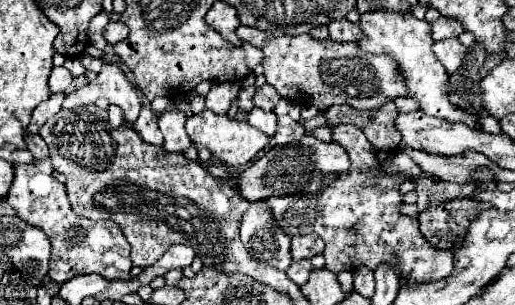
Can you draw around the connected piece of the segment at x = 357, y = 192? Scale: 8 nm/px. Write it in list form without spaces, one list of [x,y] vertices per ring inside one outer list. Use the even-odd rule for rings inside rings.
[[[331,125],[333,141],[347,149],[351,171],[317,195],[269,197],[263,203],[271,209],[277,225],[289,235],[321,235],[325,241],[325,269],[353,271],[357,267],[377,269],[381,263],[393,267],[409,283],[429,283],[453,275],[453,251],[433,247],[419,231],[419,219],[399,213],[403,195],[397,193],[403,181],[419,175],[419,167],[399,155],[399,151],[381,151],[371,147],[367,137],[355,125]]]

